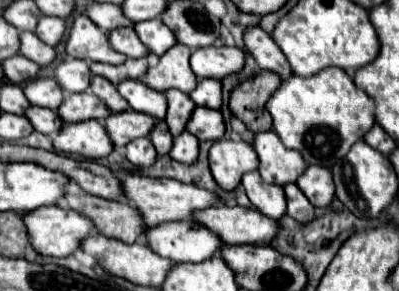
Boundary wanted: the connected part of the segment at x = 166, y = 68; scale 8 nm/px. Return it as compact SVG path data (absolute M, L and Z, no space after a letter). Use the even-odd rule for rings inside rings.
M177 43L171 47L163 57L159 57L155 67L149 67L149 71L141 77L141 81L155 89L155 91L169 91L169 89L181 89L183 93L193 91L193 87L199 83L199 79L193 75L189 67L189 55L191 49Z

